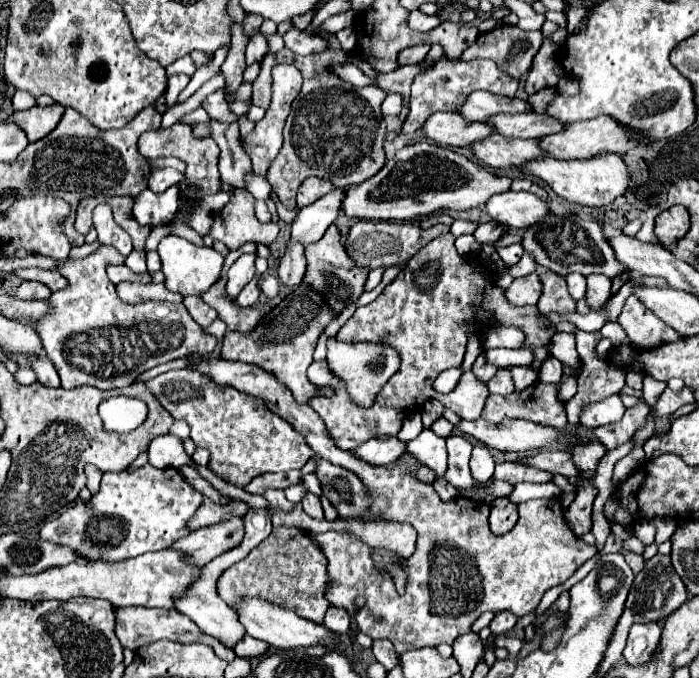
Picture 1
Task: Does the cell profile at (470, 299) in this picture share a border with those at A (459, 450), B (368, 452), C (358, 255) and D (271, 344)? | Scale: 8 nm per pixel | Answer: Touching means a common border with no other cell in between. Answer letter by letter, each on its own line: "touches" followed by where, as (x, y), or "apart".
A: apart
B: touches (372, 438)
C: touches (424, 246)
D: touches (308, 376)

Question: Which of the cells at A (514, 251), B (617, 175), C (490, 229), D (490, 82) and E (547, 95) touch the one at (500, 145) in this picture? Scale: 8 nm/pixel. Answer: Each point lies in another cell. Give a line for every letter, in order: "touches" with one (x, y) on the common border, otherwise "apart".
A: apart
B: touches (532, 159)
C: apart
D: apart
E: apart

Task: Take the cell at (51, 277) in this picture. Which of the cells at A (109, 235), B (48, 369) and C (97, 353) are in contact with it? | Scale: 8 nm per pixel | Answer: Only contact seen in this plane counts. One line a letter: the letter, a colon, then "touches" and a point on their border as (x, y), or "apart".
A: apart
B: apart
C: touches (64, 277)

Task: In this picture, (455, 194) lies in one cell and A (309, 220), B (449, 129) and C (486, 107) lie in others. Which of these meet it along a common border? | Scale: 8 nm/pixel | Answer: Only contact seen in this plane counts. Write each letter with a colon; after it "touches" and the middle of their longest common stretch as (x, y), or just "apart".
A: touches (342, 199)
B: touches (438, 144)
C: apart

